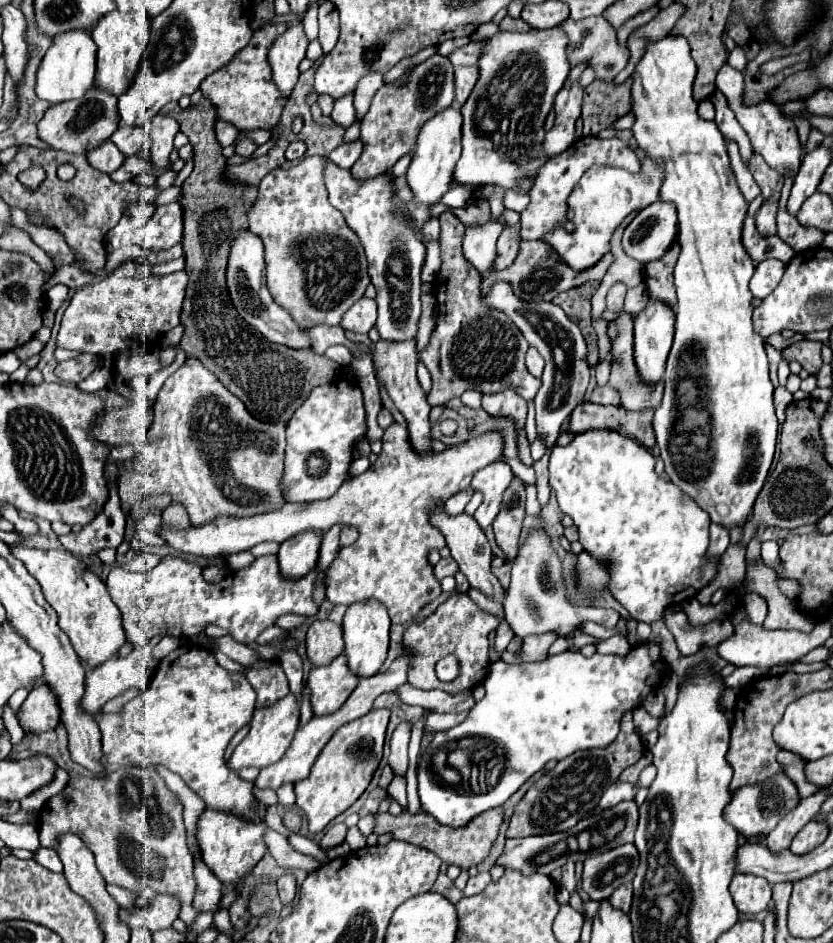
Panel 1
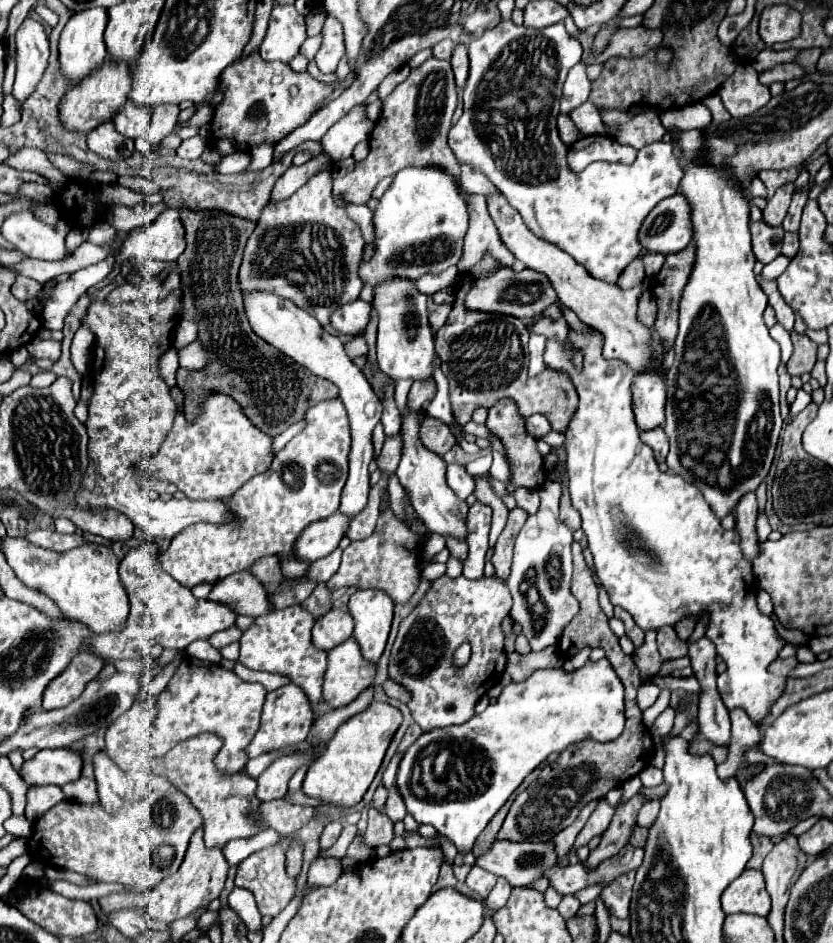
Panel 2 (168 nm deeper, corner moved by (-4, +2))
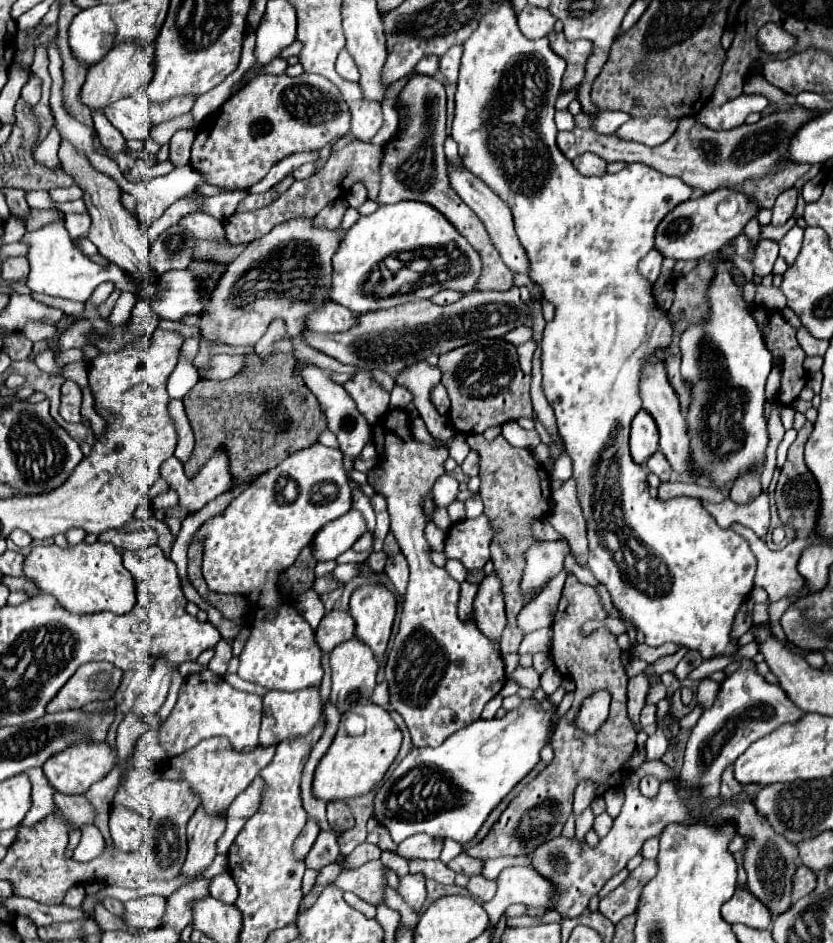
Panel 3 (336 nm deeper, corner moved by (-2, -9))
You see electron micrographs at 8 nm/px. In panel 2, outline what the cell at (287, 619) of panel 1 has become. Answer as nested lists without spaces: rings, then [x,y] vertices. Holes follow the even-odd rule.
[[[249,570],[235,572],[223,578],[219,584],[213,586],[207,600],[225,604],[233,612],[253,616],[253,618],[273,611],[267,602],[265,586],[253,574],[249,574]]]

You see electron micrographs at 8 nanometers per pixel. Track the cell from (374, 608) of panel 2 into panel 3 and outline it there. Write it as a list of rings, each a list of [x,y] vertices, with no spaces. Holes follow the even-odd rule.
[[[363,585],[353,591],[349,613],[355,619],[355,635],[379,659],[387,649],[395,619],[395,597],[381,585]]]

